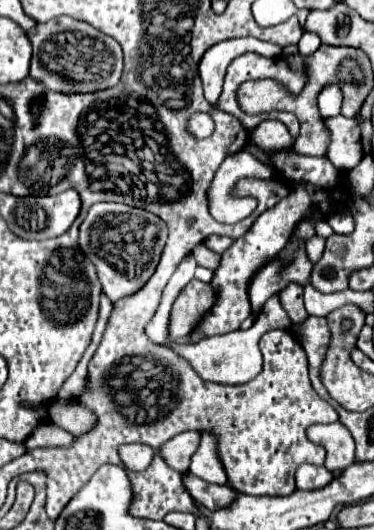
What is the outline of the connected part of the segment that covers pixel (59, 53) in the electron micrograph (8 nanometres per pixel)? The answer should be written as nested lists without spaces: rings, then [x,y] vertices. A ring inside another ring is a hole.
[[[69,16],[55,18],[47,24],[19,24],[19,26],[25,30],[33,46],[33,54],[39,56],[39,60],[35,62],[31,60],[29,76],[47,86],[49,90],[57,90],[63,94],[87,94],[111,88],[121,80],[123,52],[119,42],[95,30],[93,26],[73,20]]]

